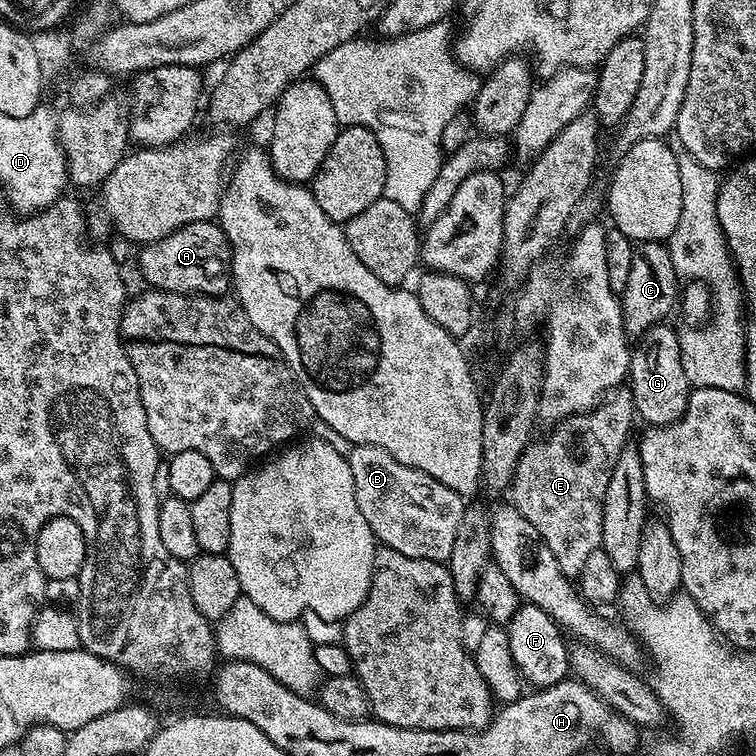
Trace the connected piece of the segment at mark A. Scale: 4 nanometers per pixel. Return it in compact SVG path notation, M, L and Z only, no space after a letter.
M203 220L202 222L190 222L190 226L182 226L178 230L174 230L166 238L154 241L153 244L145 244L139 249L140 252L140 272L144 275L145 285L151 286L153 289L161 292L182 292L185 294L203 294L213 298L220 298L225 295L224 291L229 291L230 277L232 274L232 247L226 238L226 234L220 228L216 220Z

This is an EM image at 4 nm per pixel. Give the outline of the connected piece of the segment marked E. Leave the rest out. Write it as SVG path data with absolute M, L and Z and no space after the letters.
M616 390L610 398L596 405L590 412L581 412L561 423L560 428L549 440L533 439L531 444L518 458L517 470L510 487L510 503L518 509L522 518L538 530L542 542L550 546L554 558L558 558L558 566L562 566L562 574L569 578L579 578L582 566L594 554L594 550L601 548L603 542L603 499L606 488L610 483L610 476L614 474L618 456L630 442L628 431L632 428L634 409L631 391Z

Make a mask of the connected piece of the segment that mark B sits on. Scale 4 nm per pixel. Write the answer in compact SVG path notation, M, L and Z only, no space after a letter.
M353 444L347 456L354 474L354 494L362 518L383 547L398 550L406 558L446 562L450 558L462 521L465 497L442 486L430 474L398 462L389 452L369 444Z

